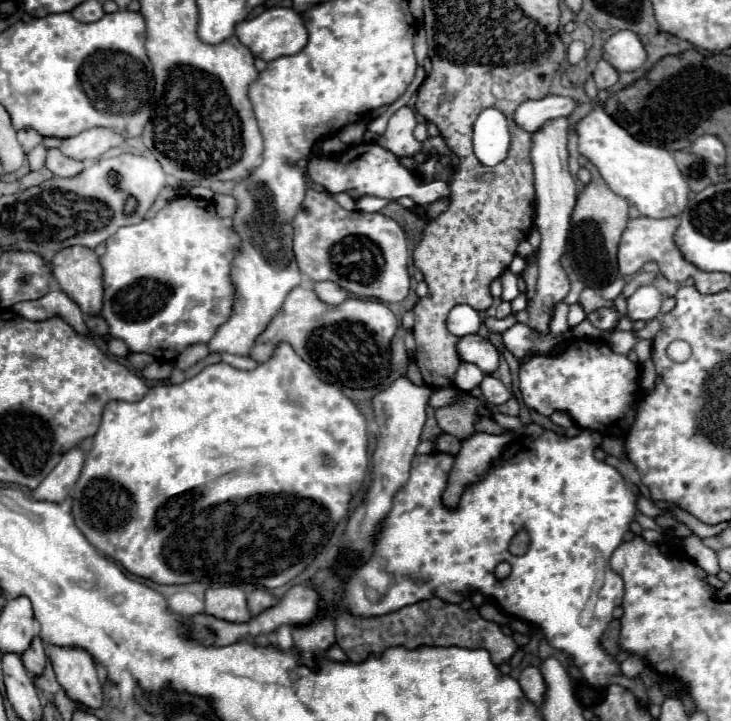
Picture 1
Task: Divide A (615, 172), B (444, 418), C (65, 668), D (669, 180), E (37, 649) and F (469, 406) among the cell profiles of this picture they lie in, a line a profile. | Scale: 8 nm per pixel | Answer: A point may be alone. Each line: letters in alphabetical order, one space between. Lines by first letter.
A D
B F
C
E

